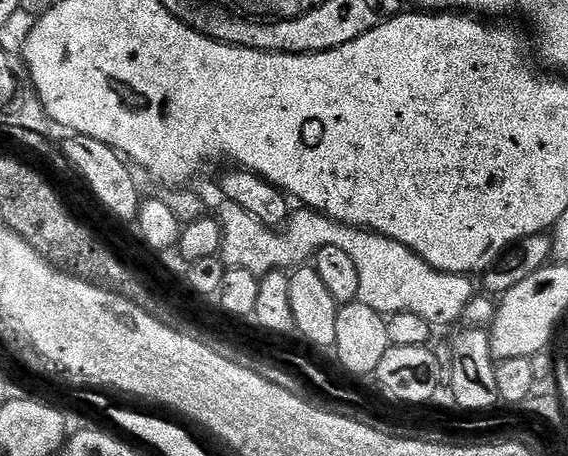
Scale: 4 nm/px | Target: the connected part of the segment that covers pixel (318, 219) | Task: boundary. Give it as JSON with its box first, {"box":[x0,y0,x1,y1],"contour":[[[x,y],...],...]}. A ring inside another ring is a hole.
{"box":[217,202,474,328],"contour":[[[227,202],[217,213],[217,221],[222,234],[219,254],[224,266],[236,270],[245,268],[260,276],[280,268],[295,268],[314,259],[321,248],[341,248],[357,267],[359,293],[358,301],[369,304],[378,314],[390,316],[397,312],[414,312],[429,320],[433,328],[449,326],[459,322],[469,300],[474,297],[470,277],[462,274],[443,273],[421,260],[405,244],[389,240],[372,230],[362,230],[359,226],[344,226],[316,210],[299,208],[287,220],[287,225],[278,230],[249,216],[245,208],[235,202]]]}

